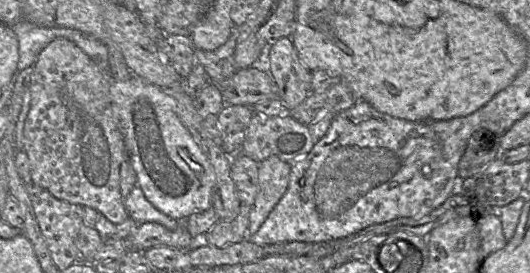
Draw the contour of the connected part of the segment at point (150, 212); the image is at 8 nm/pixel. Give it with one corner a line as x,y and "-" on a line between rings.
138,185
126,197
125,207
129,216
139,224
154,222
169,230
175,230
182,224
185,225
185,221
177,221
154,206

